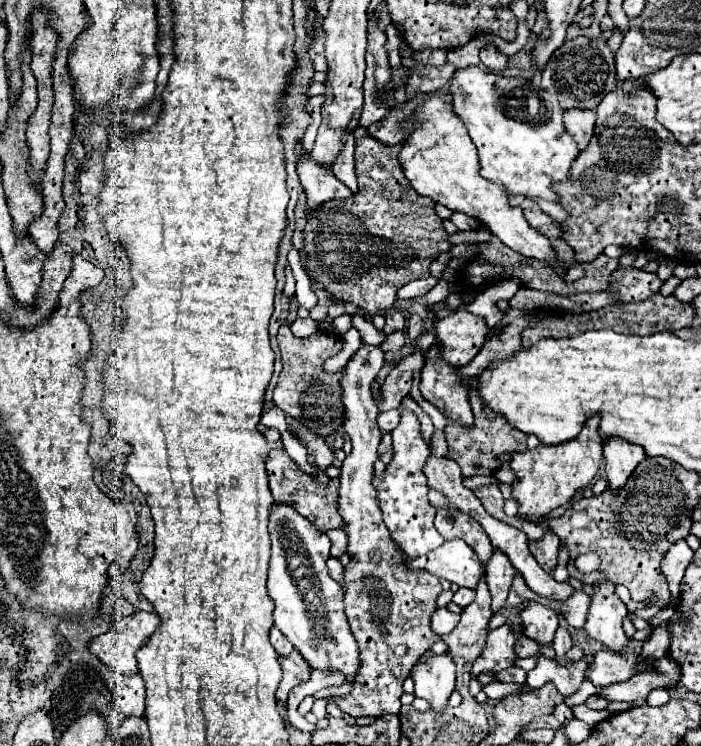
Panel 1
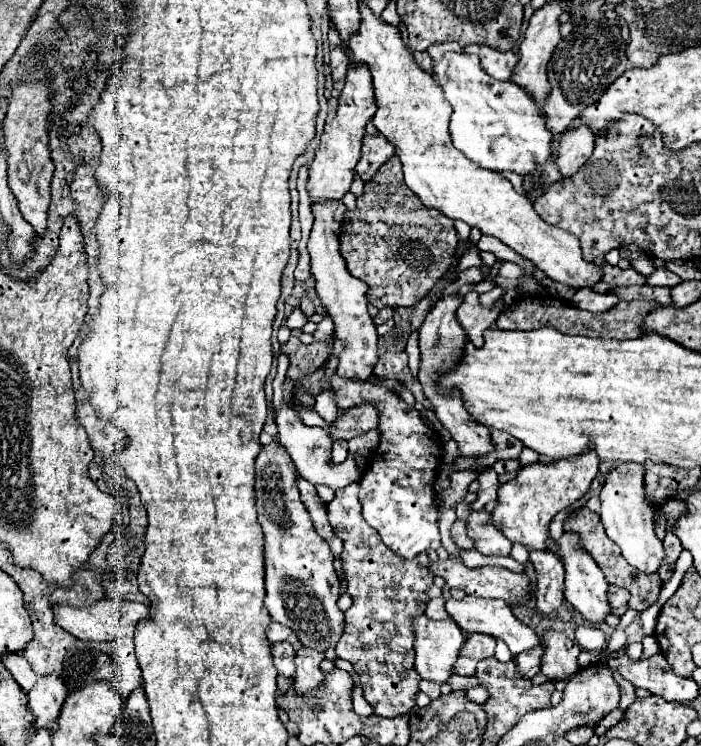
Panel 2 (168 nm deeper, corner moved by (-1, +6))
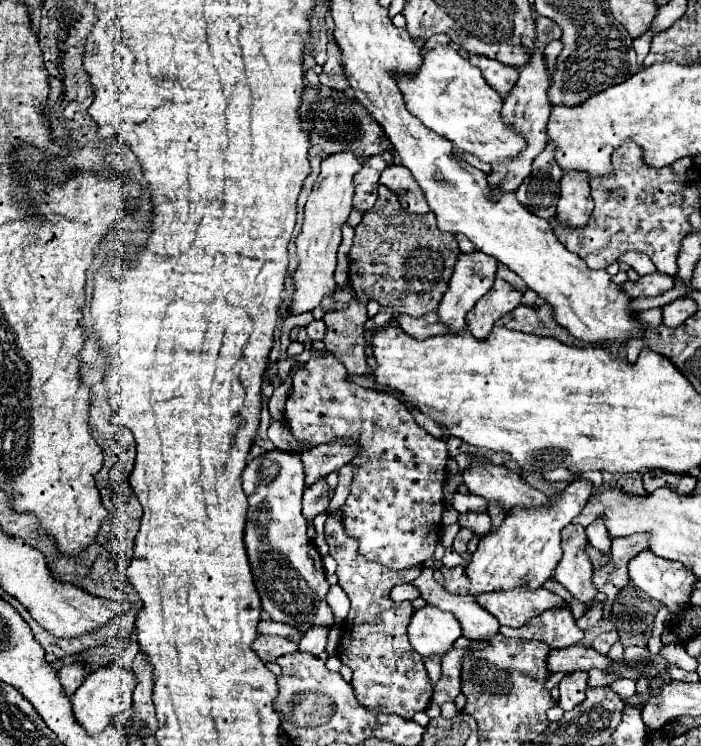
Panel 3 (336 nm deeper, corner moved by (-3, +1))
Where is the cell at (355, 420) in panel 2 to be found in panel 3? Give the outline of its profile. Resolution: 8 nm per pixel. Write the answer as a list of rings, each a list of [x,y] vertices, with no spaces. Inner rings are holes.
[[[331,443],[331,445],[317,445],[305,453],[301,453],[301,461],[305,465],[305,487],[325,479],[329,473],[339,471],[357,449],[351,443]]]

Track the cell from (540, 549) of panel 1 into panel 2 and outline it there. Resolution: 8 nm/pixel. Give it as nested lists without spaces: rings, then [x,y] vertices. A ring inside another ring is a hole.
[[[551,550],[531,552],[531,562],[537,572],[537,608],[541,612],[553,612],[563,602],[563,562]]]

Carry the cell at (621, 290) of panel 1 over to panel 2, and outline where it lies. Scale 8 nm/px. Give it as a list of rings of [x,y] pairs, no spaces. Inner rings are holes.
[[[657,268],[651,276],[647,276],[649,286],[669,286],[669,288],[673,288],[679,282],[681,282],[681,278],[667,268]]]

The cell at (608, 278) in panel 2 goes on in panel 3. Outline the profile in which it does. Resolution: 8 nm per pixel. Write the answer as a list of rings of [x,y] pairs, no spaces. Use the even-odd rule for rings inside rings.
[[[649,273],[645,277],[641,277],[637,283],[633,281],[627,281],[623,285],[623,289],[627,291],[629,297],[655,297],[655,295],[661,295],[665,291],[669,291],[673,287],[673,277],[665,275],[665,273]]]

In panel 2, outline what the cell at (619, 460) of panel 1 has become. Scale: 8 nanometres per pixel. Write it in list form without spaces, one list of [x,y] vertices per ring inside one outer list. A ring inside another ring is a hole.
[[[623,462],[617,468],[609,470],[605,476],[605,484],[601,488],[601,520],[605,526],[607,536],[619,544],[625,560],[639,568],[645,574],[657,572],[661,558],[663,558],[663,542],[655,536],[653,526],[653,508],[645,500],[643,494],[643,464]]]

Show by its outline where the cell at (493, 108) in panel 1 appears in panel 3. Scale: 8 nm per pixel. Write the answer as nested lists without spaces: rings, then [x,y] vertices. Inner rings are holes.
[[[437,45],[425,55],[415,75],[399,73],[395,81],[405,97],[407,109],[425,123],[425,127],[449,139],[461,151],[473,153],[481,161],[493,165],[497,161],[511,161],[525,149],[525,139],[505,127],[501,119],[501,95],[493,91],[481,77],[481,71],[451,49],[451,45]]]

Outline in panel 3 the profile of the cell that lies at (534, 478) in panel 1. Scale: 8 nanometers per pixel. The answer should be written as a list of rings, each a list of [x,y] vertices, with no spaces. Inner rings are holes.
[[[579,479],[567,485],[563,493],[553,497],[547,509],[515,509],[509,517],[505,517],[499,531],[479,541],[477,551],[471,555],[471,561],[465,567],[465,575],[471,581],[469,595],[509,591],[515,587],[541,587],[553,575],[557,561],[561,561],[561,529],[581,513],[591,493],[591,481]]]

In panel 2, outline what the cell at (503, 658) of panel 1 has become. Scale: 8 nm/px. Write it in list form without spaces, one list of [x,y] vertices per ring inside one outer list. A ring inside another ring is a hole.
[[[469,634],[467,642],[461,648],[461,654],[455,662],[453,672],[461,674],[461,676],[475,676],[475,666],[479,660],[489,658],[495,654],[495,644],[497,638],[495,636],[487,636],[487,634]]]

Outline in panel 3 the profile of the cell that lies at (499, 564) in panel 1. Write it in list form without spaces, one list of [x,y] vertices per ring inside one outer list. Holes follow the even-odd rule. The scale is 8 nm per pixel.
[[[471,511],[465,515],[459,515],[459,525],[473,529],[475,535],[479,537],[491,529],[491,519],[485,511]]]

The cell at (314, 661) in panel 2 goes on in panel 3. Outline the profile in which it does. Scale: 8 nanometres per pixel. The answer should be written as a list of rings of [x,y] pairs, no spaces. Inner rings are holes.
[[[317,625],[317,629],[309,629],[309,633],[305,633],[303,639],[299,641],[299,651],[321,655],[327,645],[327,635],[329,635],[329,629],[325,629],[325,625]]]

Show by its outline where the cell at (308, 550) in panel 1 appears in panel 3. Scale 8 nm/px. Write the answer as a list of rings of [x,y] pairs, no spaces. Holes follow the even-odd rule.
[[[281,449],[267,451],[245,467],[241,481],[249,501],[243,541],[263,611],[267,611],[273,621],[281,621],[303,633],[315,623],[327,623],[331,627],[333,615],[325,601],[329,583],[325,579],[321,555],[307,537],[307,521],[301,515],[305,473],[299,453]]]

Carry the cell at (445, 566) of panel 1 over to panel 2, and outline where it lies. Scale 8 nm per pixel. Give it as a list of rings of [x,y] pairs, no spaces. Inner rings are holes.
[[[445,558],[437,560],[429,566],[429,572],[433,576],[443,576],[447,580],[449,588],[463,588],[469,596],[481,596],[481,598],[501,598],[507,604],[523,602],[529,596],[529,578],[525,574],[515,574],[507,568],[497,566],[481,566],[481,568],[469,568],[461,560]]]

